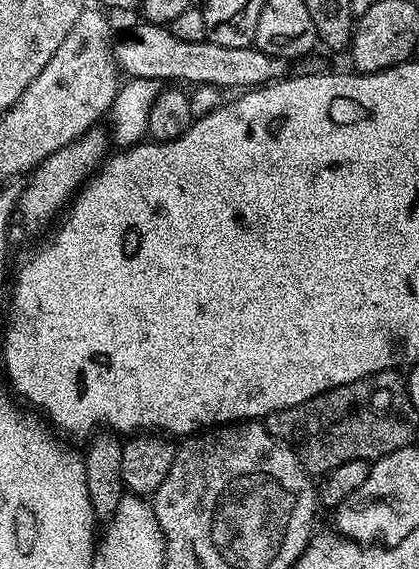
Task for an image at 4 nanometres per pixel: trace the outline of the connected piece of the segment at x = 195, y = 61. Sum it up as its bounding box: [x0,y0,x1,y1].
[116,23,288,91]

